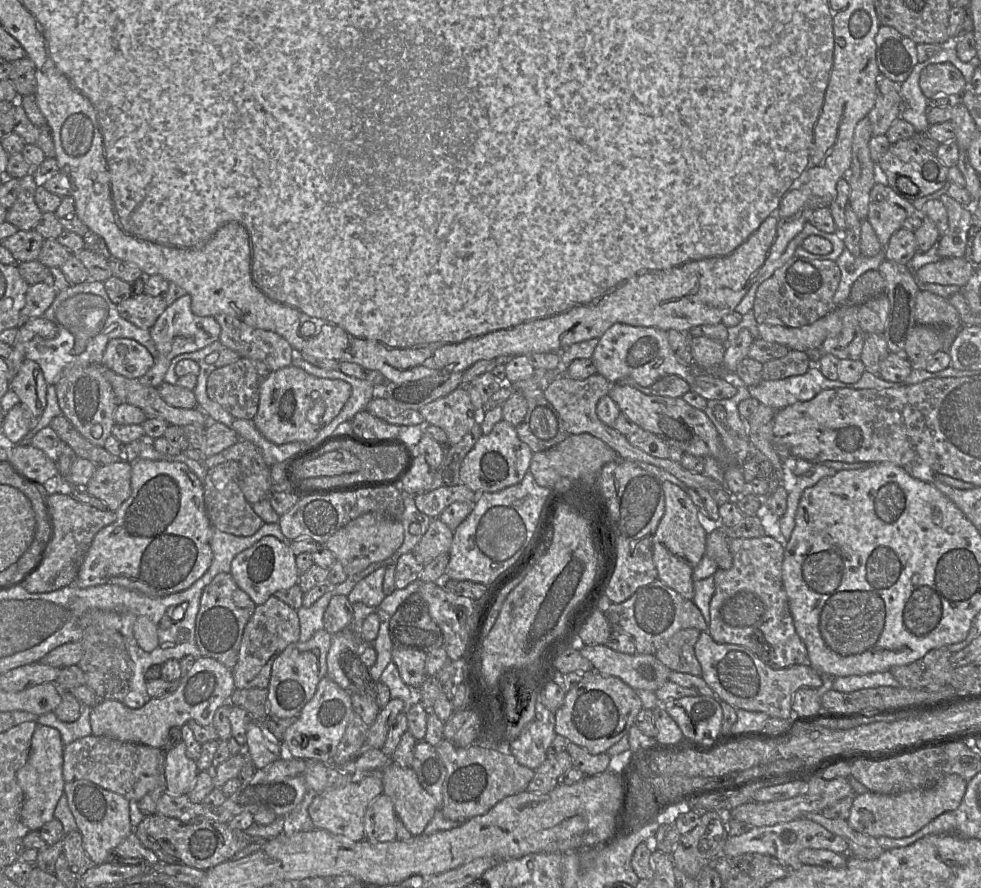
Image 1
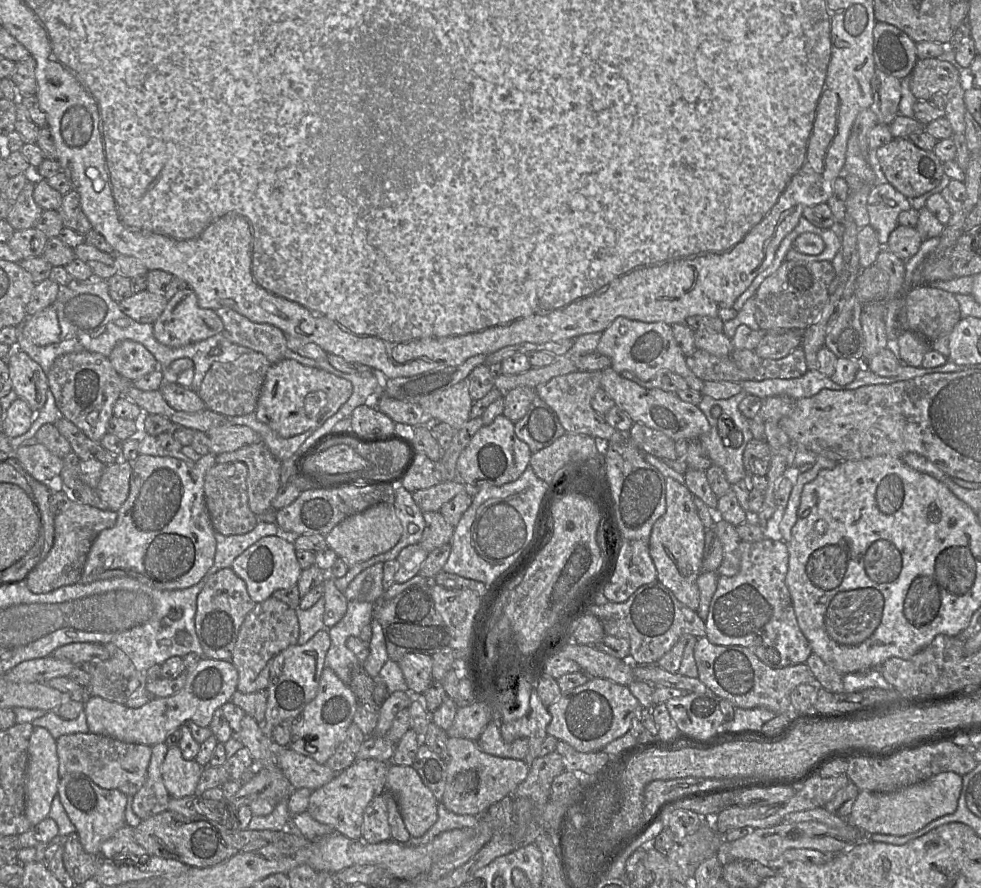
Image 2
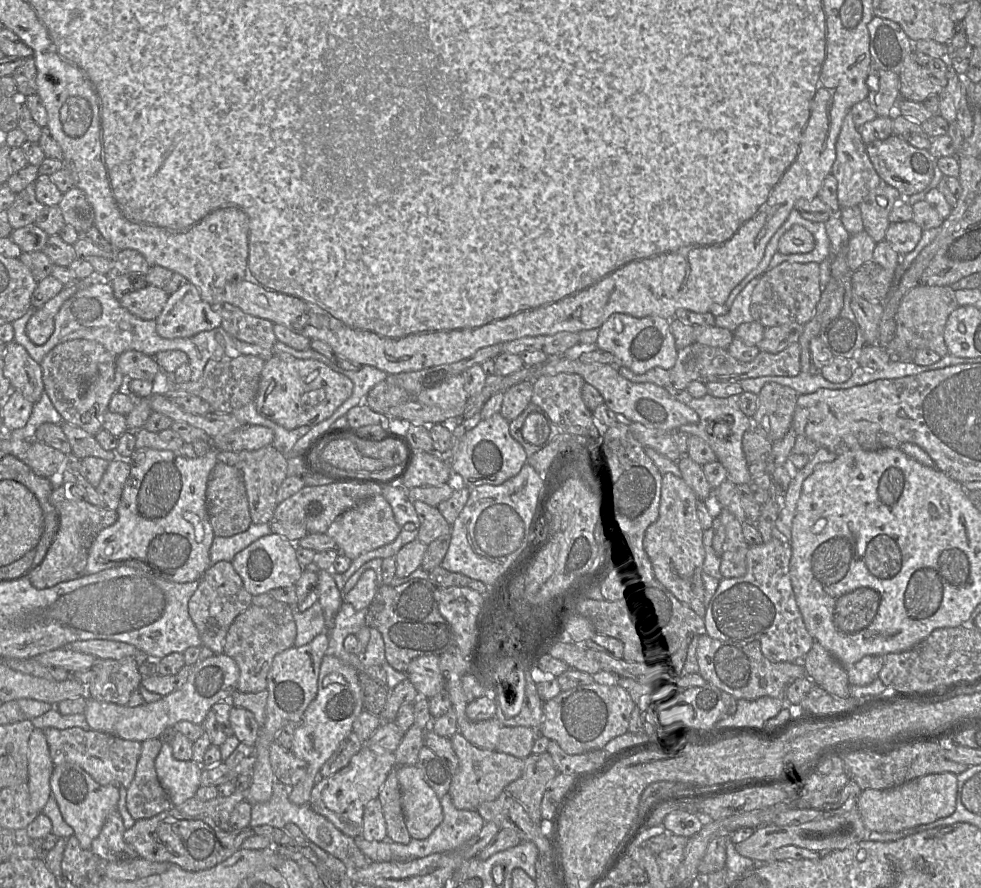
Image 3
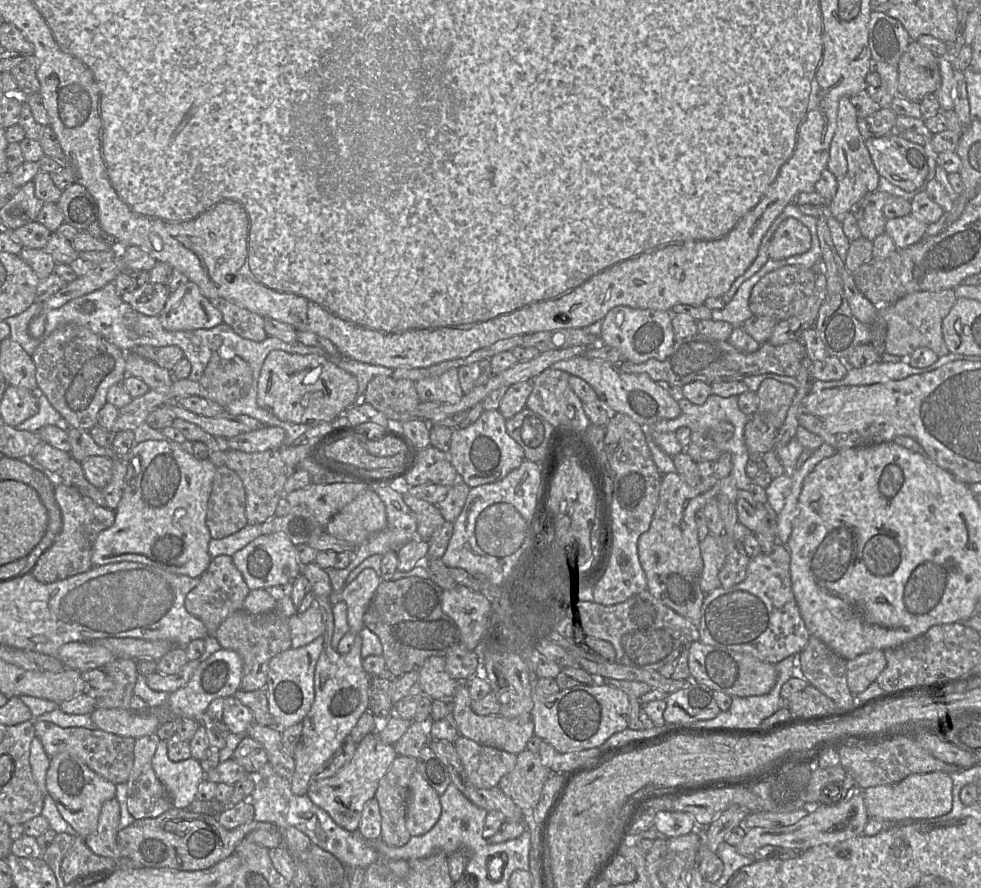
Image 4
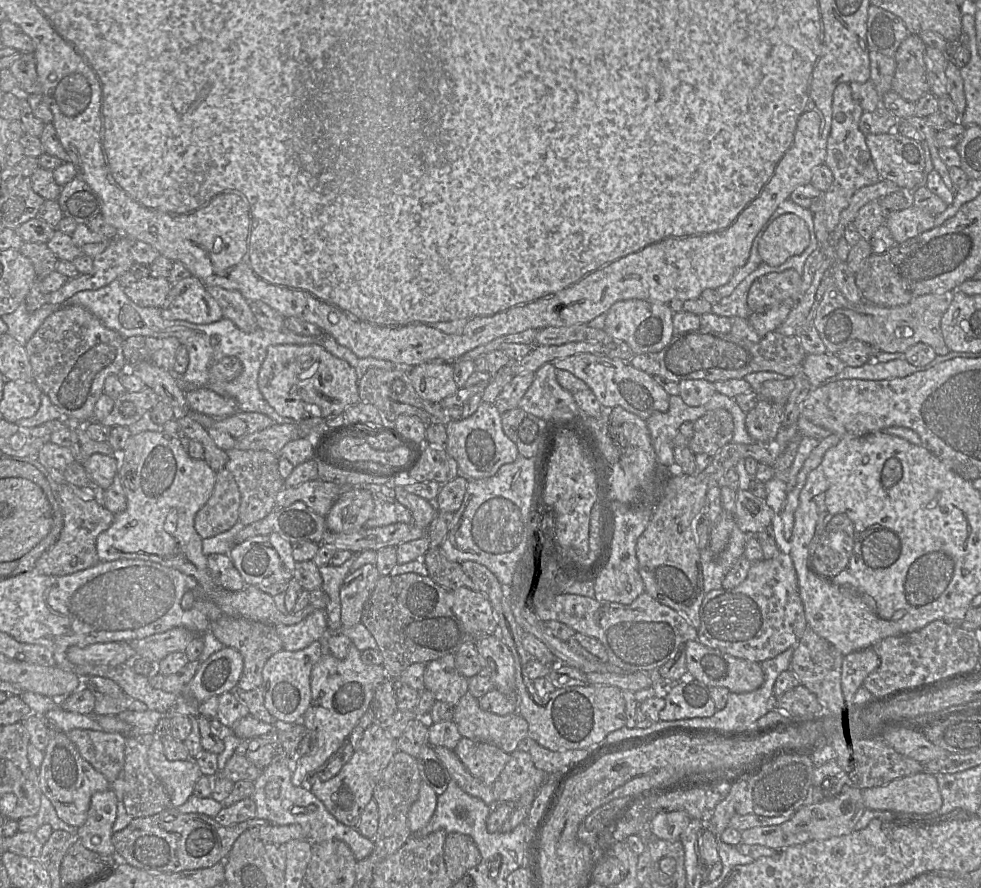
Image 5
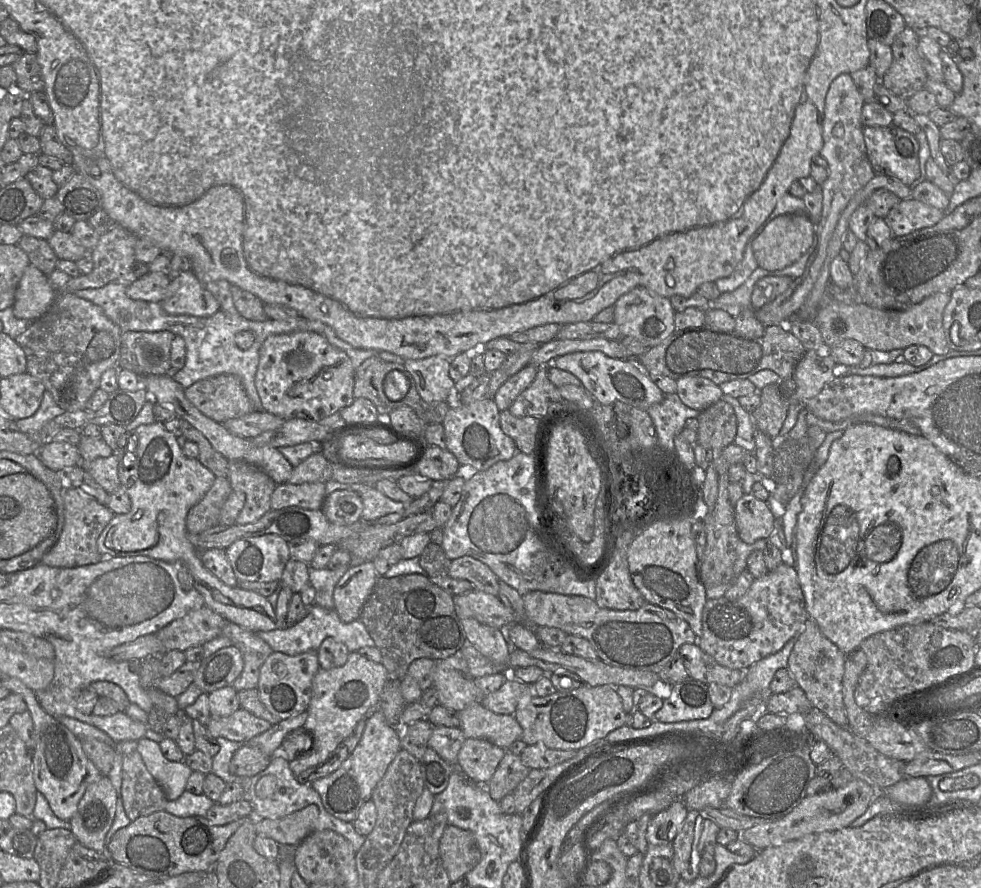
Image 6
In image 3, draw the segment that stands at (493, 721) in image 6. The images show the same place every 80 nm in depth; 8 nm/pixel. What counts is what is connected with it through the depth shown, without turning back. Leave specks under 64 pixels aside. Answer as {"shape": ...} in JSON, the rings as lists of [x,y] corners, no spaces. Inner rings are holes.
{"shape":[[[461,678],[447,679],[446,690],[450,696],[452,708],[456,713],[458,732],[461,733],[471,744],[481,749],[509,754],[520,759],[525,759],[532,753],[533,743],[540,735],[537,733],[536,729],[524,726],[504,726],[496,717],[483,721],[471,721],[466,715],[468,702],[463,692]]]}

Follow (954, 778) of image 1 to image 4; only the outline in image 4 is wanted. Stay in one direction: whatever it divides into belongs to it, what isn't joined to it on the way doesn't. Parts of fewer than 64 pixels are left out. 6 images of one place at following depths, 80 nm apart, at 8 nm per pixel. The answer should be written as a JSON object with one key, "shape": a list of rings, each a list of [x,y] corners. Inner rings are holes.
{"shape":[[[948,773],[912,774],[900,782],[863,790],[868,817],[890,821],[929,820],[949,813],[953,804],[953,781]]]}

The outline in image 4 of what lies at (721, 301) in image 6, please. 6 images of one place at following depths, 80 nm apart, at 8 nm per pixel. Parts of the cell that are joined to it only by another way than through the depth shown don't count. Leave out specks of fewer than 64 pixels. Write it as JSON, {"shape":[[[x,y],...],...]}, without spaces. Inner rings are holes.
{"shape":[[[769,258],[756,274],[739,287],[734,297],[730,302],[725,304],[723,309],[712,310],[712,319],[728,322],[734,327],[741,326],[744,321],[753,315],[749,308],[749,298],[754,285],[768,273],[782,268],[786,264],[786,261],[787,259],[778,261]]]}

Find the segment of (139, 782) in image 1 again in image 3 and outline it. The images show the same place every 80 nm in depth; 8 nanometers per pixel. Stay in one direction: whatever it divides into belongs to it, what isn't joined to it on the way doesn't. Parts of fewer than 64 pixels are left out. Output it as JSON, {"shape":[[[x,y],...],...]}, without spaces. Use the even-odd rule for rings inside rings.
{"shape":[[[78,727],[64,730],[56,728],[41,730],[46,736],[50,756],[55,766],[74,763],[103,786],[127,789],[132,783],[141,754],[141,742],[125,740],[100,731],[85,731]]]}

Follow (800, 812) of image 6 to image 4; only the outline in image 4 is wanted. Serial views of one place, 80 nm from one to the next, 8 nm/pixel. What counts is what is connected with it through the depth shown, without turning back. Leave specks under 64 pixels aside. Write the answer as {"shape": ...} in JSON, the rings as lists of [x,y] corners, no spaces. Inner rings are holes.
{"shape":[[[858,794],[846,802],[832,806],[814,805],[808,807],[810,807],[808,814],[791,826],[747,829],[742,842],[735,847],[736,850],[743,856],[753,856],[759,848],[766,845],[806,851],[818,845],[842,842],[863,835],[863,830],[869,820],[863,794]]]}

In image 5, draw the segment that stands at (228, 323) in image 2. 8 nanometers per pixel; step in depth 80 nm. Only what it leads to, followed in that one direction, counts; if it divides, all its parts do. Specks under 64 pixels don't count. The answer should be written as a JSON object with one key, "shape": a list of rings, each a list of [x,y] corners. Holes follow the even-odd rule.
{"shape":[[[209,286],[206,290],[221,307],[223,317],[231,320],[240,330],[251,333],[259,328],[248,301],[239,291],[218,286]]]}

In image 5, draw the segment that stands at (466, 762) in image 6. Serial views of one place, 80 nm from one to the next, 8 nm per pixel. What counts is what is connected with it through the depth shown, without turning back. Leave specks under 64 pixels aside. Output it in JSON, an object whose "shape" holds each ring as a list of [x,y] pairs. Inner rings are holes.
{"shape":[[[461,737],[454,751],[465,768],[487,786],[493,785],[510,760],[510,754],[499,747],[466,737]]]}

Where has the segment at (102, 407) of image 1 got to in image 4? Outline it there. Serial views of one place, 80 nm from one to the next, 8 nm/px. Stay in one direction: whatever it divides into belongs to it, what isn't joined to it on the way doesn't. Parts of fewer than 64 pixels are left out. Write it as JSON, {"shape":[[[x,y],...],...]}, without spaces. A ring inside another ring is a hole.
{"shape":[[[65,325],[54,330],[32,354],[36,367],[38,392],[45,394],[51,405],[61,414],[63,425],[90,431],[98,425],[98,413],[107,403],[111,386],[122,383],[126,375],[126,352],[90,329],[80,325]]]}

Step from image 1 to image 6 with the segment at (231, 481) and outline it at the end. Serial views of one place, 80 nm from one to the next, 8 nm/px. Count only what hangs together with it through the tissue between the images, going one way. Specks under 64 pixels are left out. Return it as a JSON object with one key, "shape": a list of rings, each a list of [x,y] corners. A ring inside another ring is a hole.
{"shape":[[[217,477],[203,499],[189,510],[187,531],[199,535],[216,526],[230,527],[236,523],[243,505],[243,494],[232,490],[227,477]]]}

